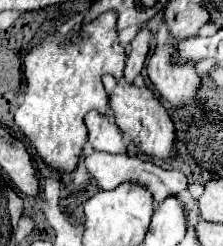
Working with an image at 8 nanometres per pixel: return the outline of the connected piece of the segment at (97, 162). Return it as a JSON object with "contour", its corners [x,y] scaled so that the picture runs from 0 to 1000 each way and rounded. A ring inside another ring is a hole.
{"contour":[[[413,618],[404,634],[377,642],[377,667],[386,667],[386,691],[395,707],[430,732],[439,764],[448,772],[502,772],[511,756],[547,748],[547,740],[628,740],[637,756],[673,764],[682,789],[691,789],[691,821],[726,821],[744,797],[762,789],[789,789],[816,829],[834,837],[834,862],[861,854],[861,837],[879,829],[870,805],[852,797],[852,780],[834,772],[834,715],[816,699],[780,699],[780,691],[726,691],[709,675],[691,675],[682,659],[646,659],[628,642],[592,642],[592,634],[565,634],[565,626],[475,626],[475,618]]]}

